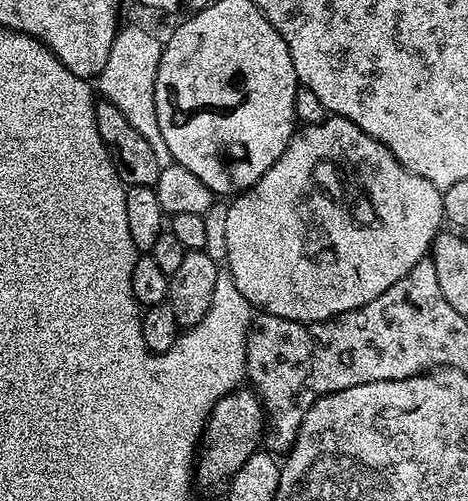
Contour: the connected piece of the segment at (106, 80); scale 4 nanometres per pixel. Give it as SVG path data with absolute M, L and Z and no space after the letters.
M122 25L118 29L115 40L111 44L111 56L107 56L107 64L103 64L103 72L95 79L96 89L106 102L115 104L119 112L131 123L131 128L147 140L155 160L161 167L174 165L171 151L163 140L163 132L159 128L159 116L155 116L155 78L159 76L159 60L163 42L149 30L141 26Z

